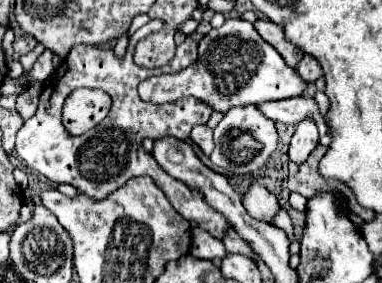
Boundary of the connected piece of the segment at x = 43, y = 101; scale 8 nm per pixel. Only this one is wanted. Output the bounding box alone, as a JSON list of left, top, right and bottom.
[17,21,231,239]

